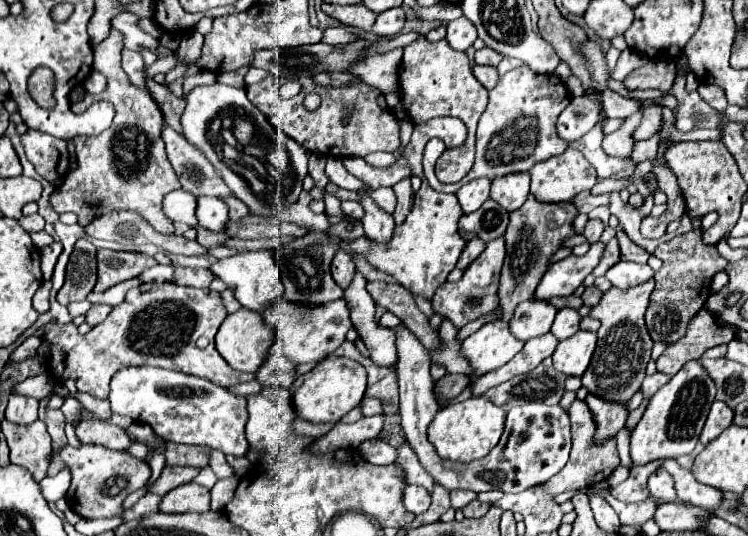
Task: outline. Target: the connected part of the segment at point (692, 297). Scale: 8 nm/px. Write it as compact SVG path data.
M694 228L686 234L674 236L668 242L662 242L656 250L654 256L662 258L662 268L654 274L656 288L650 296L650 306L646 310L646 326L650 332L650 338L654 342L666 342L674 344L678 342L692 316L704 306L706 298L710 296L710 280L716 272L724 270L728 266L728 260L724 260L716 246L706 246L702 244L702 230Z

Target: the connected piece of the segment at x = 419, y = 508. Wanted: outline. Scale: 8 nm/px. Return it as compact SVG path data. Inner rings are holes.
M408 484L404 490L404 506L414 514L422 514L430 506L430 494L422 486Z

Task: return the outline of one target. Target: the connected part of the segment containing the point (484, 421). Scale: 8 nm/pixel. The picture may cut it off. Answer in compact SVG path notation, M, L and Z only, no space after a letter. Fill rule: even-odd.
M468 398L460 404L450 404L440 408L434 420L428 424L428 440L434 444L434 450L440 458L452 462L472 462L488 454L500 440L504 432L506 414L500 406L492 404L486 398Z

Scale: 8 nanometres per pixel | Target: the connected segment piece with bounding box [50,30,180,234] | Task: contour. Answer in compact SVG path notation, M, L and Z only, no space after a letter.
M112 30L110 36L104 40L104 44L100 44L100 48L96 48L94 54L94 70L102 72L108 78L108 88L106 92L94 96L94 94L86 94L80 102L76 102L72 106L74 114L82 114L90 104L98 102L98 100L108 100L114 104L114 120L112 126L106 128L102 134L98 136L82 136L82 138L74 138L76 144L76 158L78 158L78 168L68 174L62 182L62 186L58 186L54 190L54 194L50 196L50 202L54 206L54 210L58 214L62 212L74 212L78 216L80 226L88 224L88 220L94 220L96 216L102 216L106 212L112 210L134 210L138 212L142 218L146 218L150 222L150 226L160 232L160 234L174 234L174 224L172 220L162 212L162 200L168 192L178 190L180 182L174 174L172 164L166 158L166 150L164 150L164 142L160 138L160 128L162 128L162 112L160 106L156 104L156 100L152 98L152 94L148 90L140 90L136 86L132 86L132 82L128 80L126 72L120 66L120 52L124 48L124 36L118 30Z

